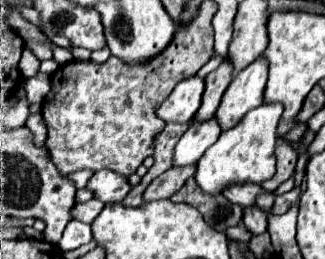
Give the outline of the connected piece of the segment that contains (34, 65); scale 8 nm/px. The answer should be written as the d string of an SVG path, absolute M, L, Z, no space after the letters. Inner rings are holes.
M25 48L23 50L23 56L21 56L21 62L19 62L19 70L21 70L21 74L25 76L25 78L29 78L29 76L33 76L37 70L39 70L39 58L35 58L35 54L29 50L29 48Z

